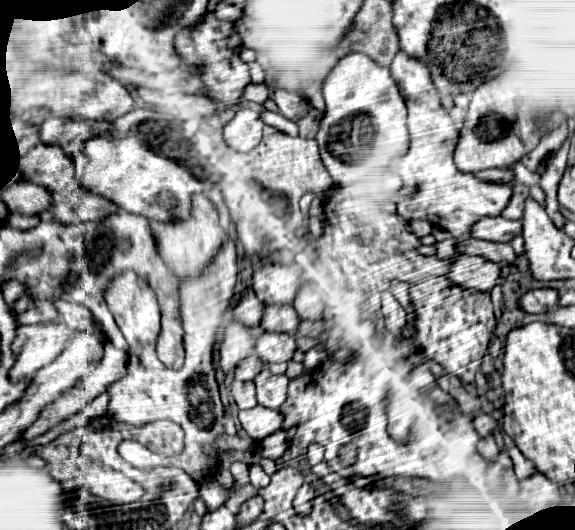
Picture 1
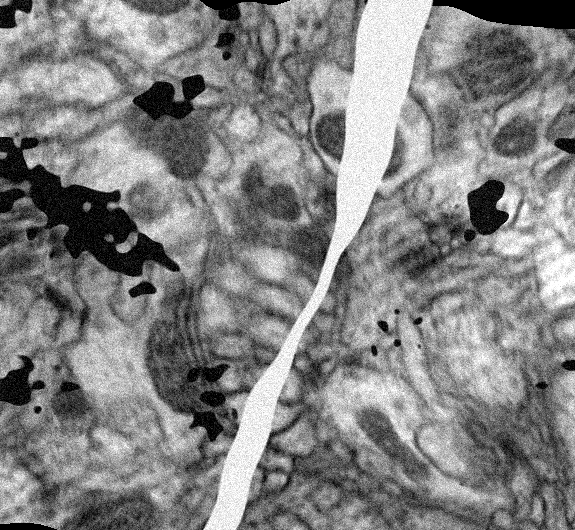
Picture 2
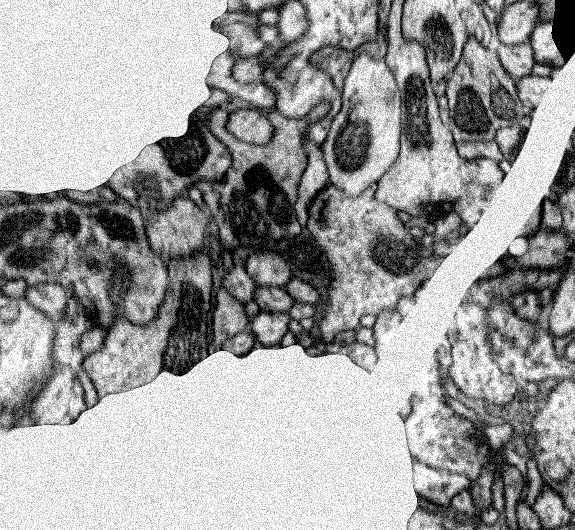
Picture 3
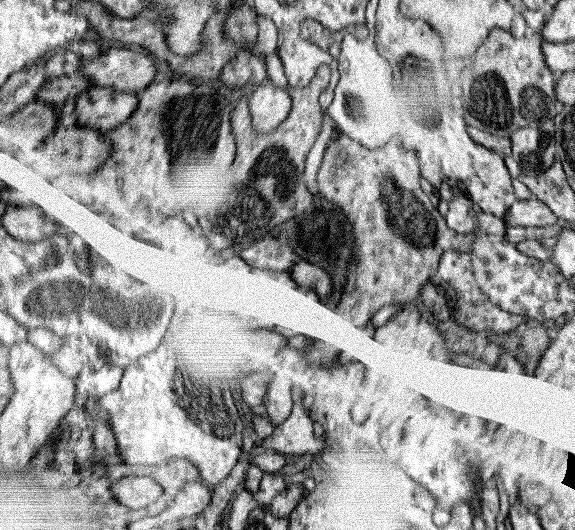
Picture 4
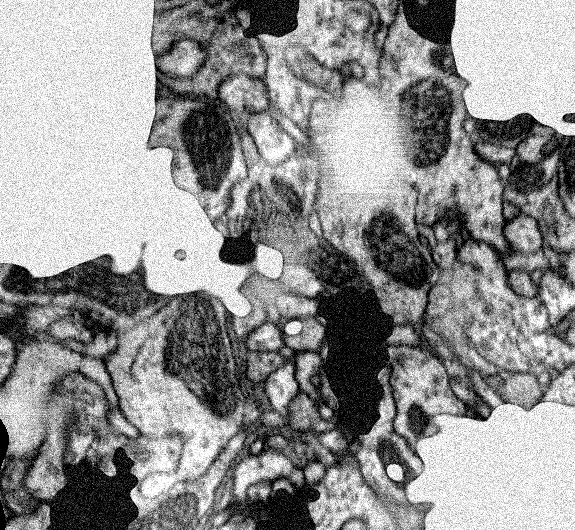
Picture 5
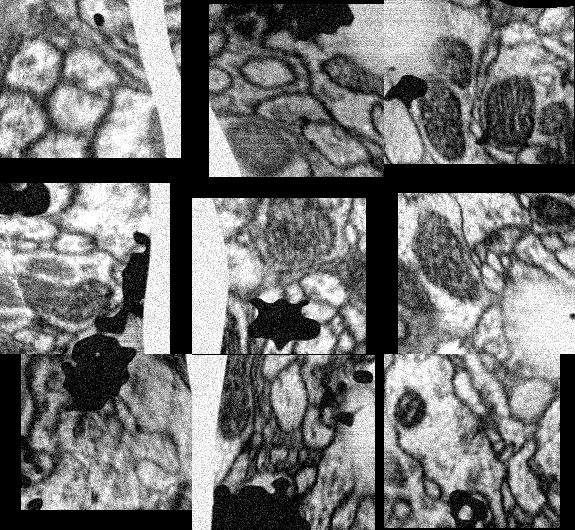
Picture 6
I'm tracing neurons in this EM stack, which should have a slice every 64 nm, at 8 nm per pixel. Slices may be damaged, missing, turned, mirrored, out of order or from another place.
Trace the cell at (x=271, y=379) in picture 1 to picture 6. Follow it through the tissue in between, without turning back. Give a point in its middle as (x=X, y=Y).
(x=291, y=400)

